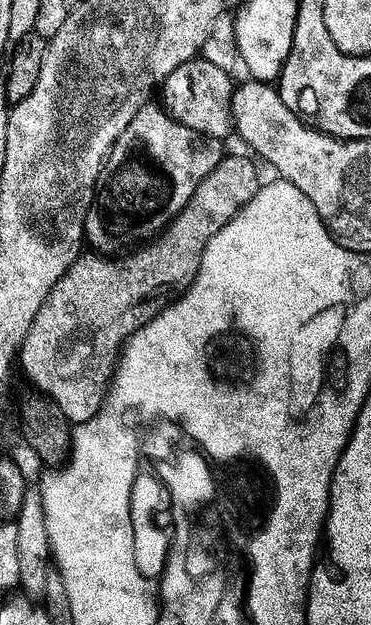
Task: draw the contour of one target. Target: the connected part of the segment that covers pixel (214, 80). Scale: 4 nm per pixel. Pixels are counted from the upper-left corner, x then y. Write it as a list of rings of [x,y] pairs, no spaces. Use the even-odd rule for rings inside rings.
[[[203,57],[196,58],[174,71],[168,77],[167,108],[171,110],[177,121],[185,124],[197,134],[213,141],[224,141],[231,129],[234,129],[234,117],[230,111],[230,101],[234,87],[231,72],[220,69]]]

